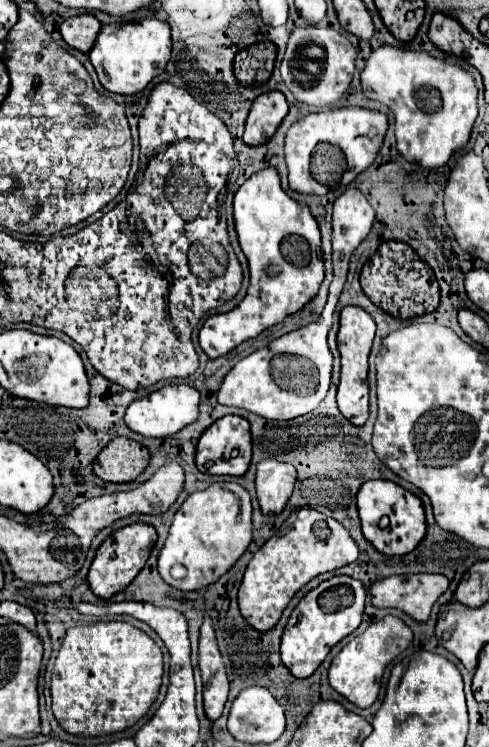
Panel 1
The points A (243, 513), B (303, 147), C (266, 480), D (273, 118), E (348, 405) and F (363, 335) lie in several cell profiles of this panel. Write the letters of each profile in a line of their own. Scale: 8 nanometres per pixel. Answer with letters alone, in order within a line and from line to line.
A
B
C
D
E F

